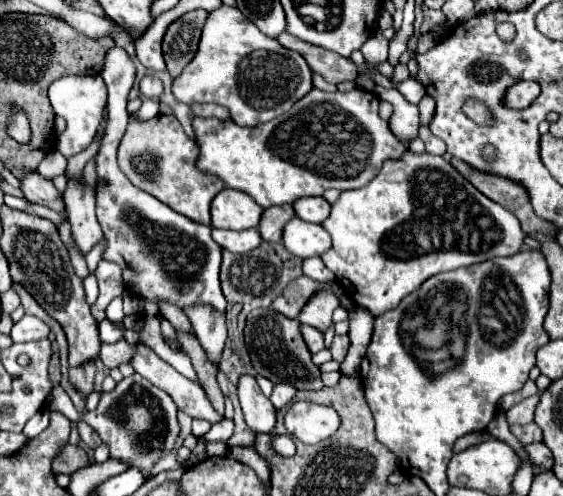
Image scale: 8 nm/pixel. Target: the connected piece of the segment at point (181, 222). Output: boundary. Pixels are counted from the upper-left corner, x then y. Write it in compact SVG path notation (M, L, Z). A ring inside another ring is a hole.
M114 46L108 50L100 76L108 88L108 122L100 150L96 154L96 174L100 180L108 182L98 186L96 196L98 222L108 240L104 258L120 264L124 270L124 282L130 284L128 290L136 296L154 302L164 298L178 304L180 308L184 302L208 302L210 306L220 306L220 310L224 310L226 300L218 280L222 248L212 240L210 226L196 224L194 220L180 216L152 194L134 186L118 168L116 152L128 124L126 100L136 76L134 62L124 48Z

